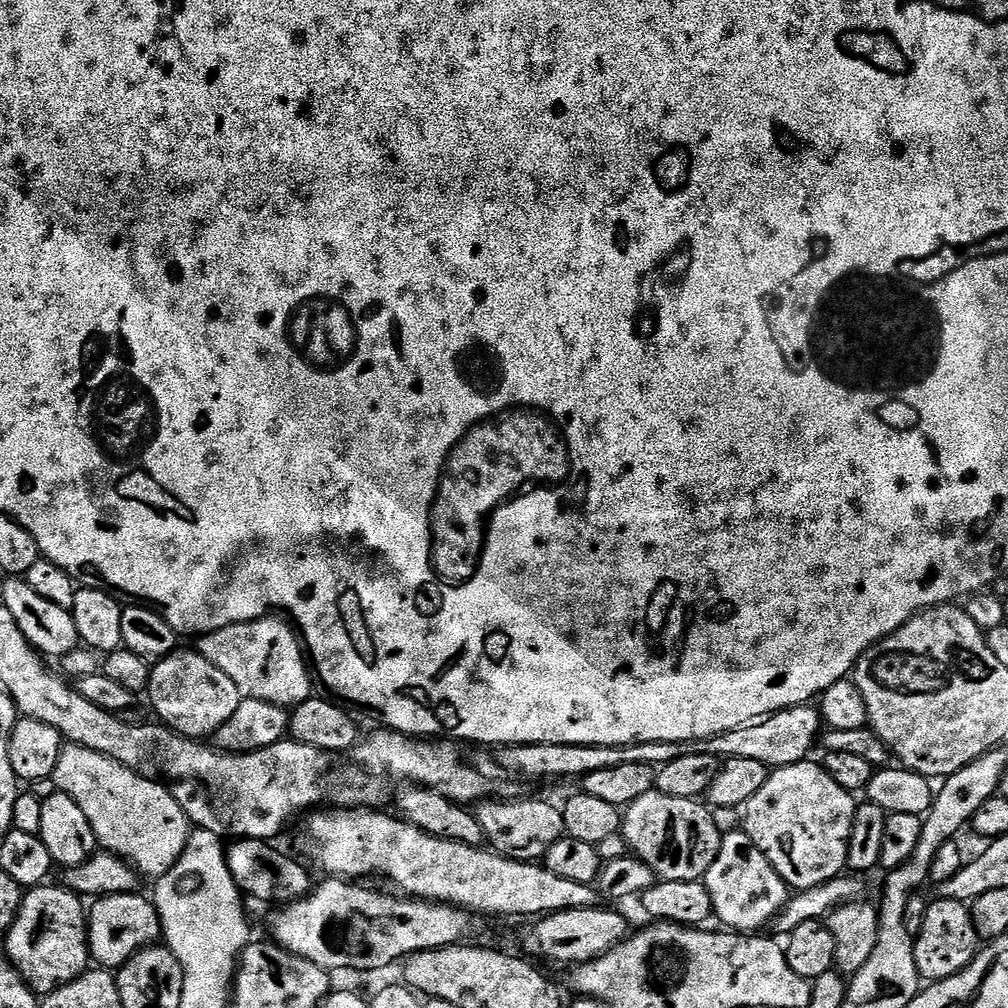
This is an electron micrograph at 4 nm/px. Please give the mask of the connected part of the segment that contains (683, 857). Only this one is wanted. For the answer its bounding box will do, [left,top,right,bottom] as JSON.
[622,790,722,881]

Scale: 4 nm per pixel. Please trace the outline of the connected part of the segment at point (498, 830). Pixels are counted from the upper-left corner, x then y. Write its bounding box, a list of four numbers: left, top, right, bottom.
[475,799,566,862]

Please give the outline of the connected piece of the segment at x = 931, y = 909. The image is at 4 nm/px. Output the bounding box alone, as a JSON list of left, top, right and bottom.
[914,899,982,982]

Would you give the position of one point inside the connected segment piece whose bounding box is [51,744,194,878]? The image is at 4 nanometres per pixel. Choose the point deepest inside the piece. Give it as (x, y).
(136, 819)

